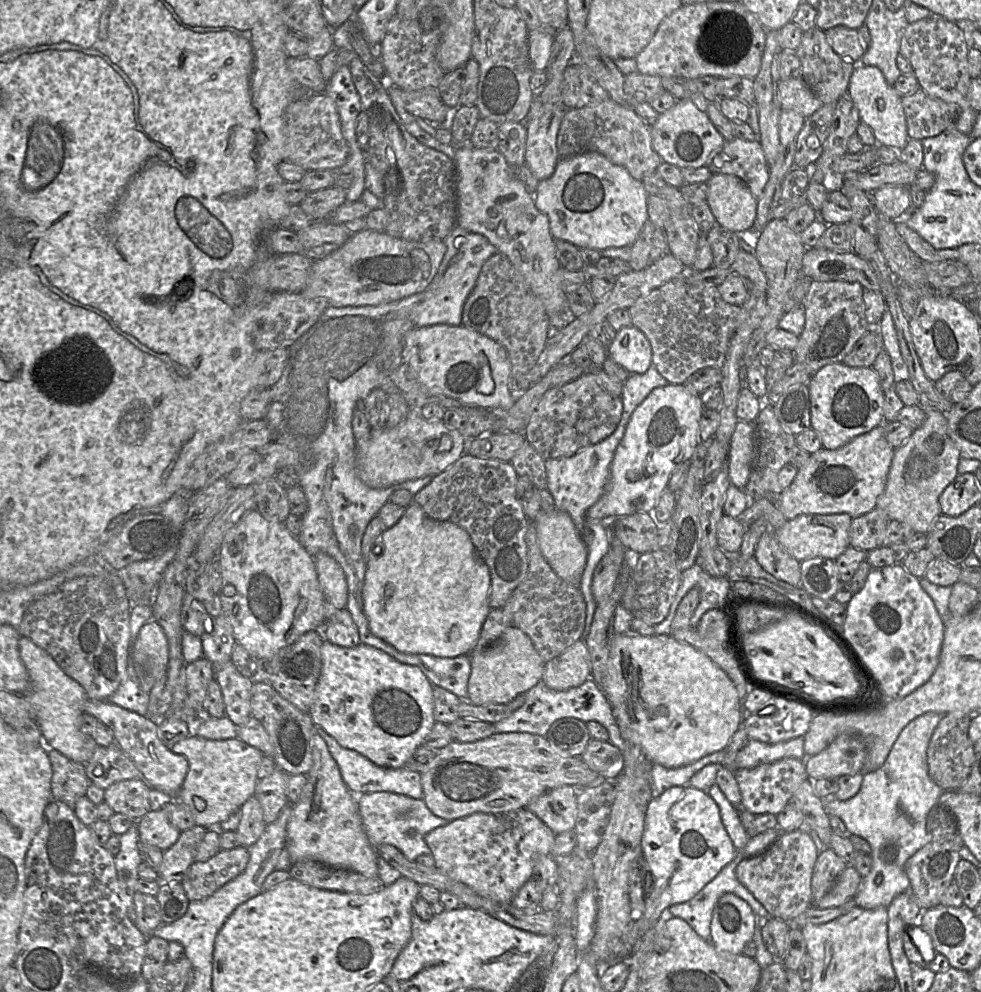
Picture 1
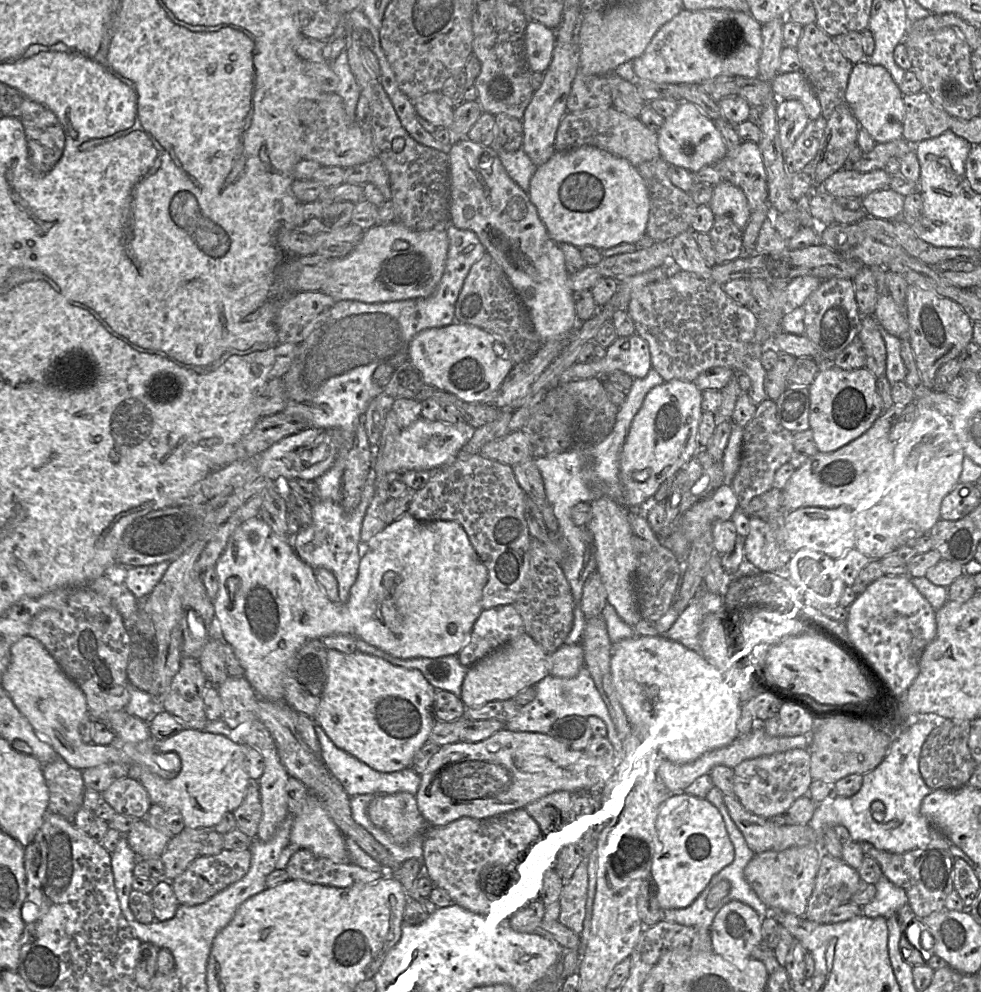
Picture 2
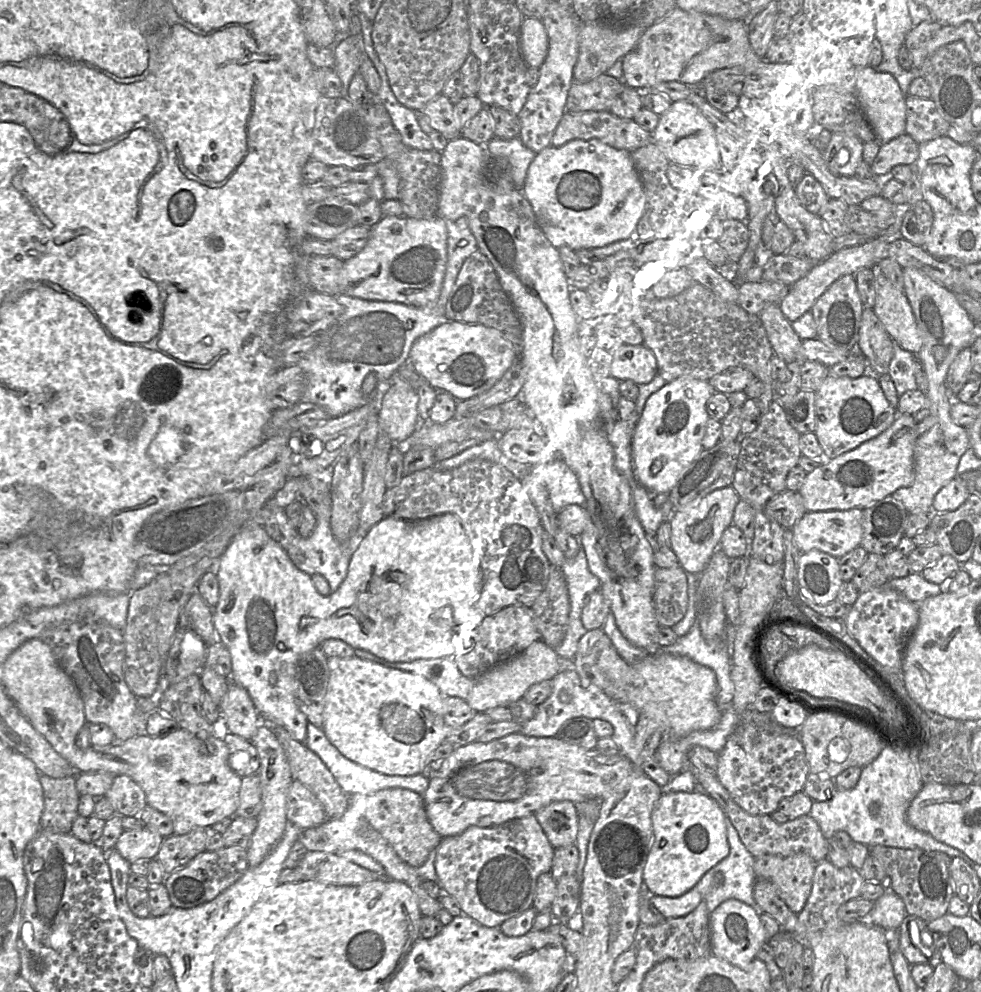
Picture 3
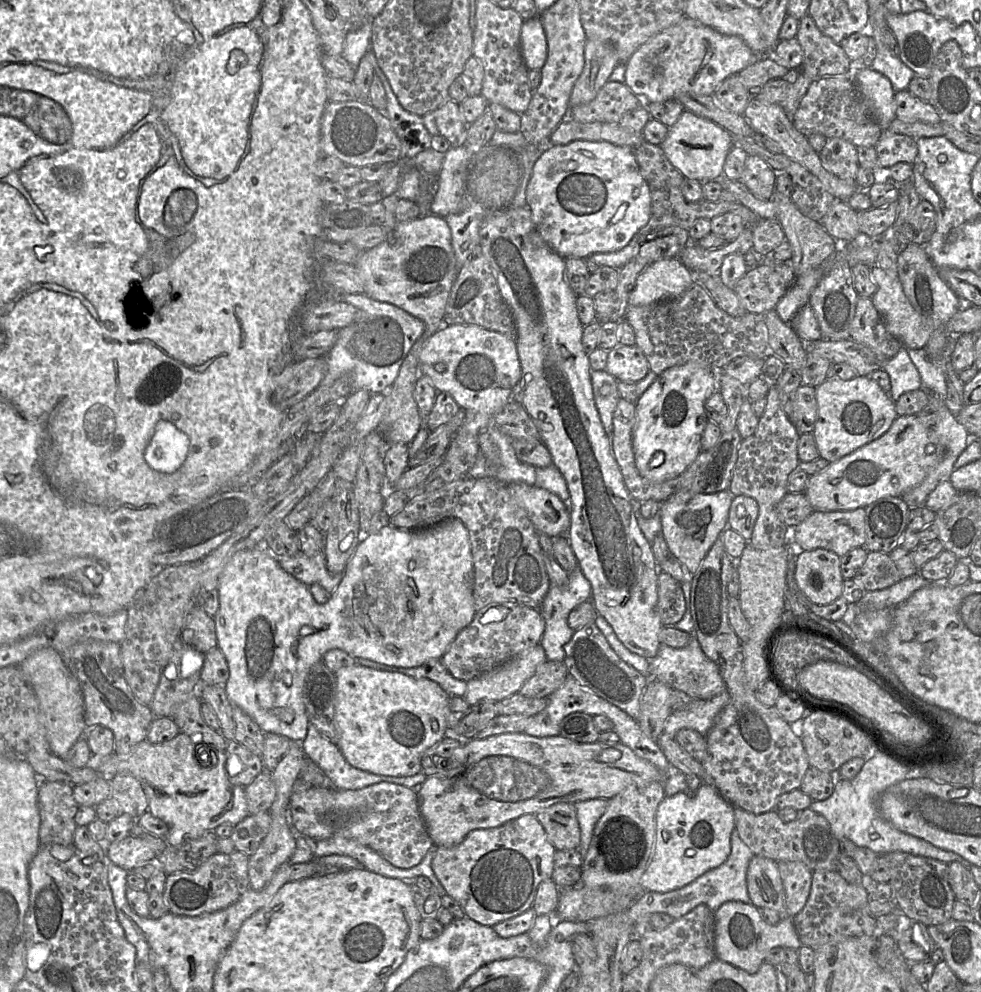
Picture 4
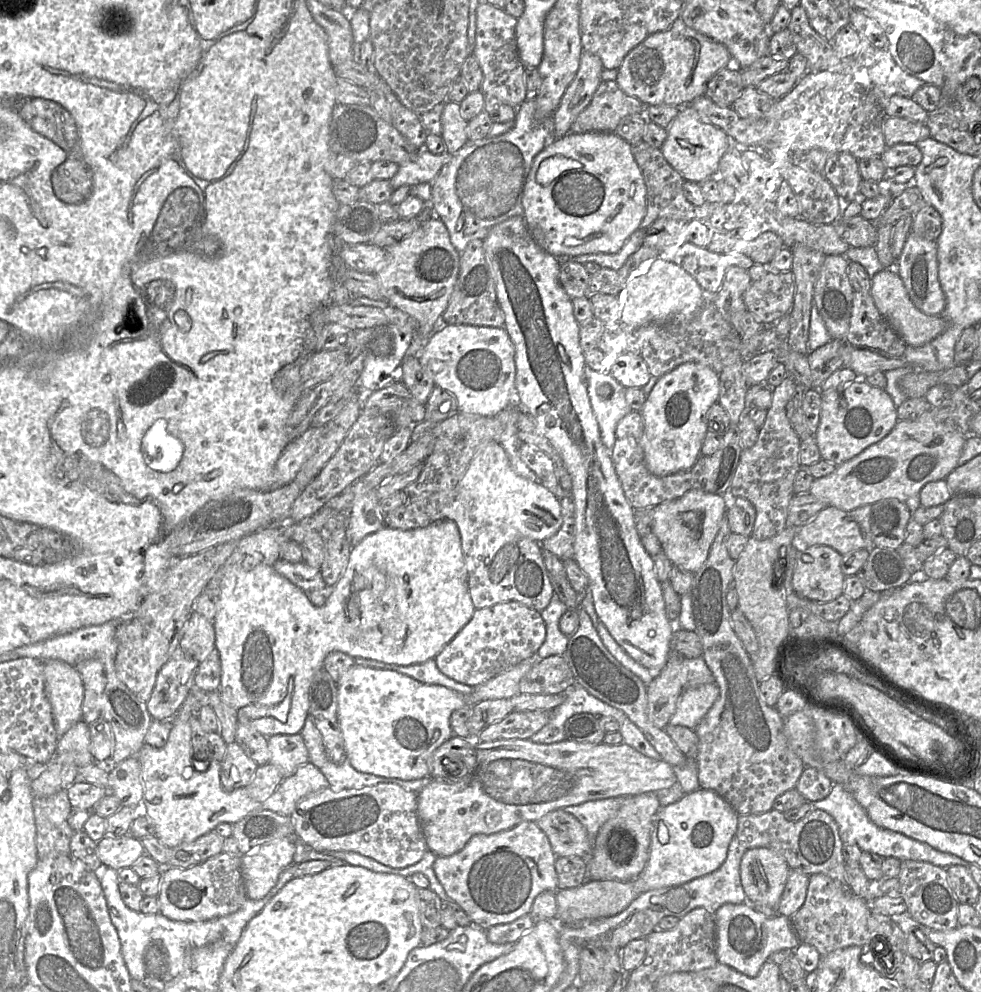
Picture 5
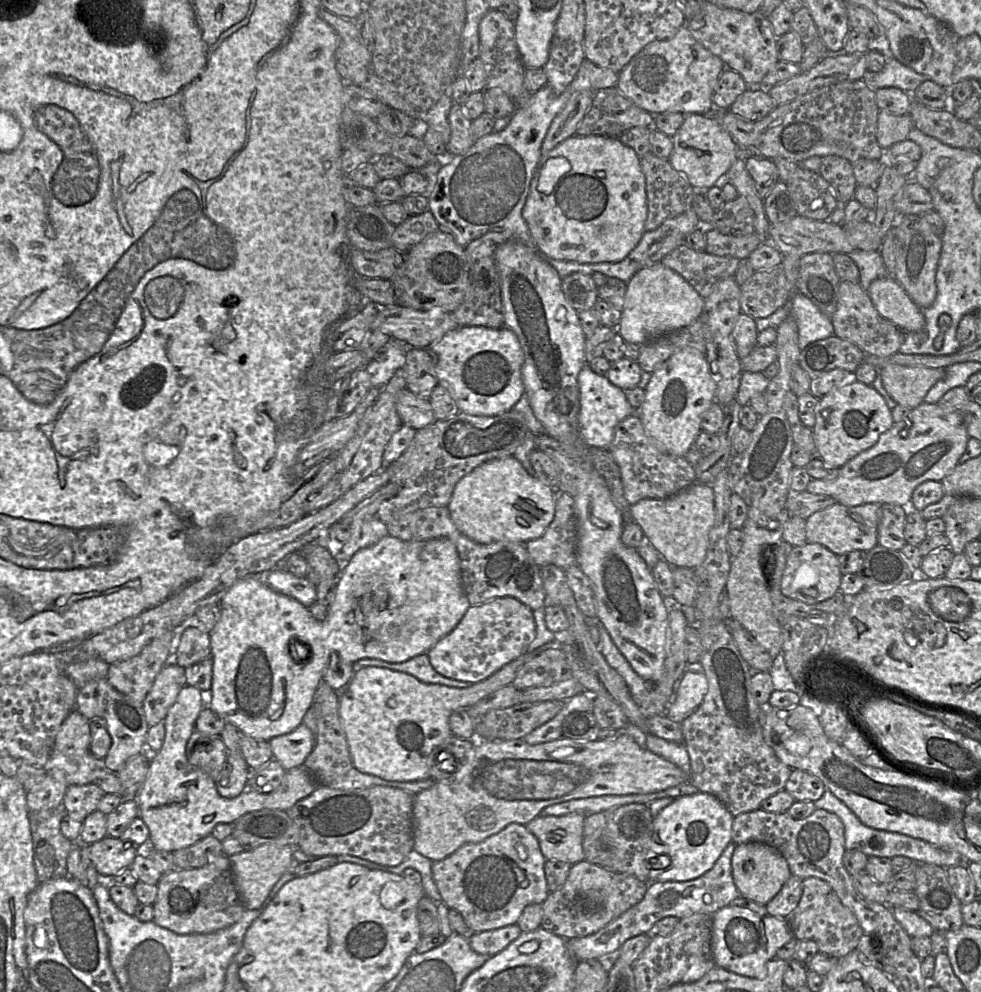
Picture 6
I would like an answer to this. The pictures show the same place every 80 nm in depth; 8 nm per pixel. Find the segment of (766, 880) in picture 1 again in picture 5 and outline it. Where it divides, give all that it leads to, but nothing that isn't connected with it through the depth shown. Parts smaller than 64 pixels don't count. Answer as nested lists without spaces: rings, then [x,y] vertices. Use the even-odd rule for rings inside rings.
[[[791,869],[784,892],[776,907],[777,914],[791,917],[804,904],[809,886],[809,875]]]

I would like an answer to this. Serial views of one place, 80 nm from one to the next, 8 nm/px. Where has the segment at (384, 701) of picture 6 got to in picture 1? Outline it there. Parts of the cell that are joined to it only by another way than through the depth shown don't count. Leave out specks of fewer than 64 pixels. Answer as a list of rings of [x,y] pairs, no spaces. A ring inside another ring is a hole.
[[[323,640],[321,658],[321,672],[309,710],[316,727],[324,729],[342,747],[357,751],[380,767],[405,766],[436,722],[433,686],[422,670],[400,663],[387,653],[361,642],[355,647],[346,648]]]

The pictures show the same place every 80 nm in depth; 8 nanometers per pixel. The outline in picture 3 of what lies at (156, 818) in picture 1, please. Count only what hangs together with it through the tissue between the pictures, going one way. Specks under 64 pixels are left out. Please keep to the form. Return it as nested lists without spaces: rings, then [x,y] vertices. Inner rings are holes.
[[[147,827],[142,829],[124,831],[115,849],[130,864],[137,861],[156,859],[165,838]]]

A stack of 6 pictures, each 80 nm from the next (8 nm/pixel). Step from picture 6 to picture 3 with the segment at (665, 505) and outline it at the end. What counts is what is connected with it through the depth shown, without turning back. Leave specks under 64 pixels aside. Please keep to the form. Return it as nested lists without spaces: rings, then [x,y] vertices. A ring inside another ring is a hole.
[[[732,486],[720,488],[674,511],[669,518],[671,526],[670,547],[679,559],[679,565],[687,572],[701,572],[719,547],[724,530],[732,524],[733,512],[740,500]]]

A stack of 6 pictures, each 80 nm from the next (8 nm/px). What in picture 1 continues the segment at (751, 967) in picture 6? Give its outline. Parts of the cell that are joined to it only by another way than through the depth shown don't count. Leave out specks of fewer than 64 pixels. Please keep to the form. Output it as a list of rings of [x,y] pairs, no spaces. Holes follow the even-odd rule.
[[[723,894],[717,901],[711,920],[710,942],[720,951],[743,954],[745,945],[753,941],[756,913],[741,898]]]

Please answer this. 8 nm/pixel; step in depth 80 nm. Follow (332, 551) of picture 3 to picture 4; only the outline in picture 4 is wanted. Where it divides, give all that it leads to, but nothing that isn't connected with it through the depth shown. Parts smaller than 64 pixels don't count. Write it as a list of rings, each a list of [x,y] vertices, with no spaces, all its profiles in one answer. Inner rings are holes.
[[[300,550],[293,556],[279,556],[276,559],[284,571],[300,582],[308,587],[319,584],[329,594],[334,592],[343,577],[343,573],[331,574],[328,572],[324,551],[308,557]]]

